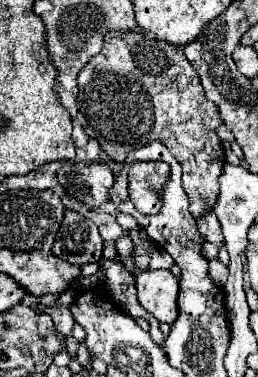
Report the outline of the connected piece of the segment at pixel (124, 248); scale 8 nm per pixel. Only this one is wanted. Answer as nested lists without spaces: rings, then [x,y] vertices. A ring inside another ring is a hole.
[[[123,235],[121,239],[117,239],[117,241],[115,241],[115,247],[117,247],[117,251],[119,251],[119,255],[121,255],[121,261],[125,263],[125,267],[127,267],[129,271],[133,271],[133,261],[131,261],[133,241],[131,241],[127,235]]]

